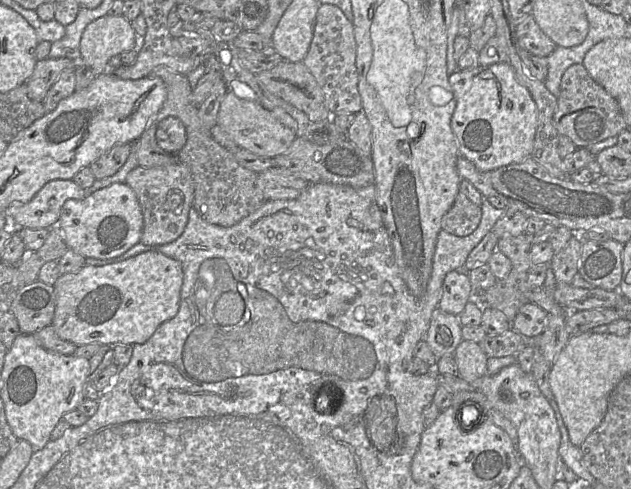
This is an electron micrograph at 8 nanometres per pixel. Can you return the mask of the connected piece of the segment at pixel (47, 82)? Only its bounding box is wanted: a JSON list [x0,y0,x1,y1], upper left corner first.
[26,57,75,102]

